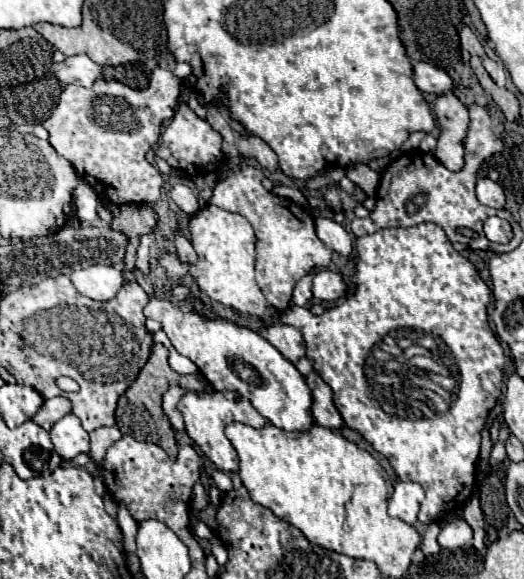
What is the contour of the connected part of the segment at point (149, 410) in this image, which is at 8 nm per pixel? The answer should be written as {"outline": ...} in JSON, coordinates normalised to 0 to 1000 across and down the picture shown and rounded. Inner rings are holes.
{"outline":[[[294,592],[286,620],[279,623],[271,641],[263,644],[260,658],[229,686],[229,696],[225,696],[225,706],[221,706],[221,734],[237,751],[248,751],[263,762],[298,765],[302,772],[309,772],[324,786],[324,793],[336,793],[340,769],[336,769],[336,758],[332,758],[328,734],[324,734],[321,720],[313,720],[313,710],[309,710],[309,679],[324,665],[347,665],[359,675],[385,675],[389,668],[385,668],[382,648],[344,648],[344,644],[328,641],[317,617],[321,617],[317,599],[305,596],[305,592]]]}

